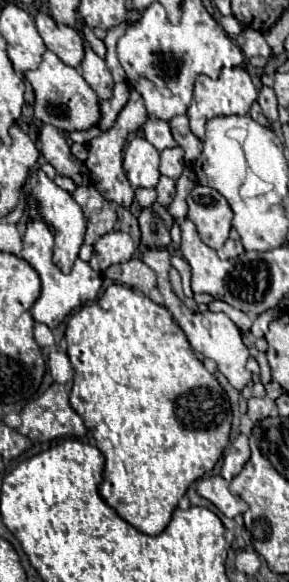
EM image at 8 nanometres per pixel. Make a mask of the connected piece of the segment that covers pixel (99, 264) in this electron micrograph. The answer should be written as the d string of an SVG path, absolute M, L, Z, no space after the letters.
M108 232L94 244L94 256L90 258L90 266L92 266L92 270L98 270L102 274L108 266L130 260L136 249L130 234Z

